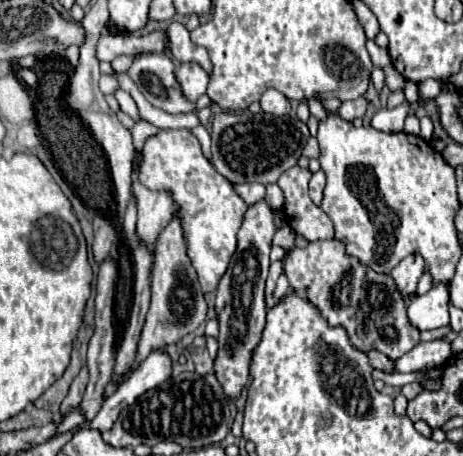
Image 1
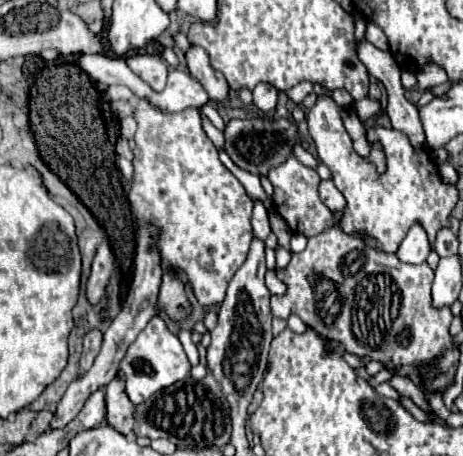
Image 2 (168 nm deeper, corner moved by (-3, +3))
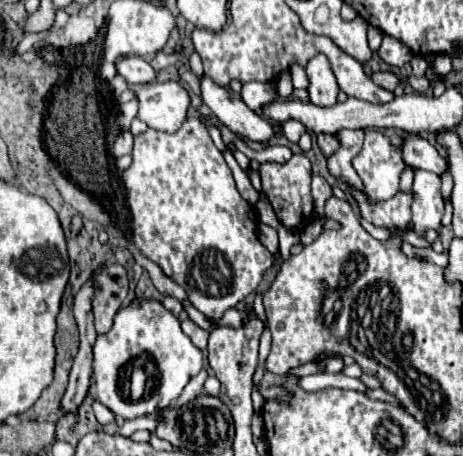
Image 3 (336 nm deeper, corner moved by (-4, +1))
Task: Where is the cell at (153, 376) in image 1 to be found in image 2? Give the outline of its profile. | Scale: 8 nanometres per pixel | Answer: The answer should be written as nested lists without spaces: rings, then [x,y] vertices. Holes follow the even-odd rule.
[[[154,315],[146,329],[138,335],[138,339],[128,347],[126,357],[120,363],[120,371],[126,379],[126,393],[134,405],[146,401],[156,391],[162,391],[164,387],[188,377],[190,373],[190,361],[182,349],[182,343],[176,335],[172,335],[160,315]]]

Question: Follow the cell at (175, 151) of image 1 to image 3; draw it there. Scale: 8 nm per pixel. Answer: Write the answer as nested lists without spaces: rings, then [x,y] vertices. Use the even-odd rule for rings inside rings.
[[[187,119],[173,135],[147,129],[143,135],[135,137],[131,155],[133,163],[123,173],[123,183],[131,211],[133,241],[145,257],[157,263],[167,277],[187,291],[189,301],[207,319],[221,319],[227,309],[235,307],[257,289],[265,271],[273,265],[273,255],[257,239],[253,207],[239,195],[231,169],[221,151],[213,145],[207,125],[201,119]]]

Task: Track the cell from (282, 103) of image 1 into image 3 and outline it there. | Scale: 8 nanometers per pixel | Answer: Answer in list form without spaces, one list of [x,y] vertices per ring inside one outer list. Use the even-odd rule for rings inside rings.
[[[251,81],[251,83],[243,83],[241,99],[243,99],[243,103],[245,103],[249,109],[257,111],[261,105],[275,101],[275,99],[277,99],[277,93],[275,93],[275,89],[273,89],[271,83]]]

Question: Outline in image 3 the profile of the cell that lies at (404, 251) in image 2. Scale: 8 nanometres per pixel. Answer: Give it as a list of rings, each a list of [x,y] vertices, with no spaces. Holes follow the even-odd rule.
[[[417,169],[413,181],[413,225],[415,233],[423,235],[425,229],[441,229],[441,217],[445,213],[445,203],[441,197],[441,177]]]

